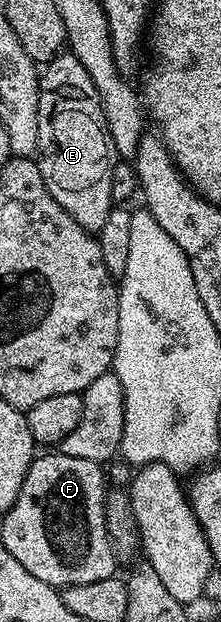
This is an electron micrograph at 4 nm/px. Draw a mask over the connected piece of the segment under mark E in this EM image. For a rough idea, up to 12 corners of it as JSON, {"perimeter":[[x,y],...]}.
{"perimeter":[[64,50],[43,65],[34,159],[88,232],[114,206],[114,139]]}

